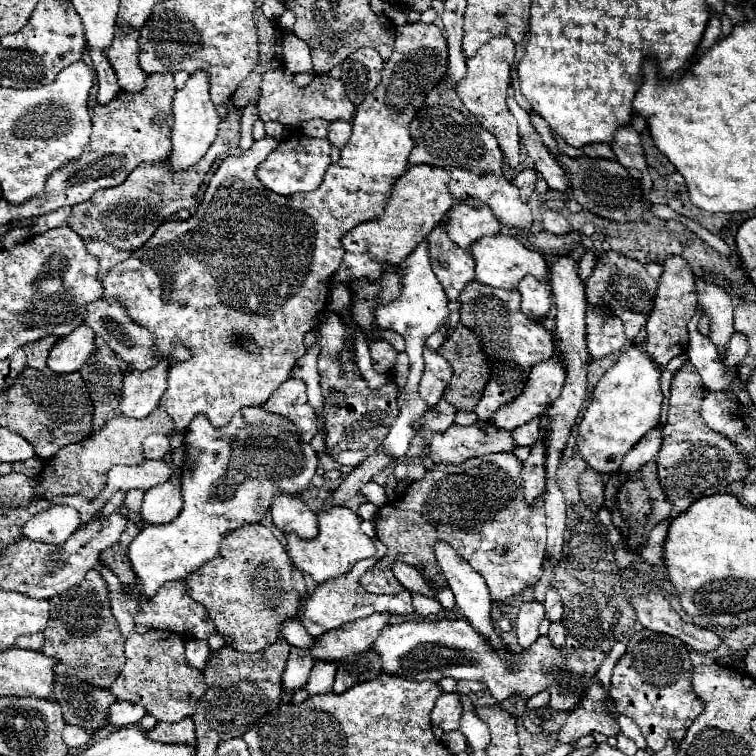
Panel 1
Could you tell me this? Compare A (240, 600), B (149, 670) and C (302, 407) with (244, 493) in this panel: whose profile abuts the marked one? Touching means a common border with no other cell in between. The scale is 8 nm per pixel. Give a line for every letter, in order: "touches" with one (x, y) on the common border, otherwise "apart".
A: touches (219, 549)
B: touches (128, 593)
C: touches (289, 421)

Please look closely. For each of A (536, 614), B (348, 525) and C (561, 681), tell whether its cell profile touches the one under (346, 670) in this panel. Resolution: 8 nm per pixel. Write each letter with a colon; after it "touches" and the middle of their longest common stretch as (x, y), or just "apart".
A: apart
B: apart
C: touches (379, 657)

